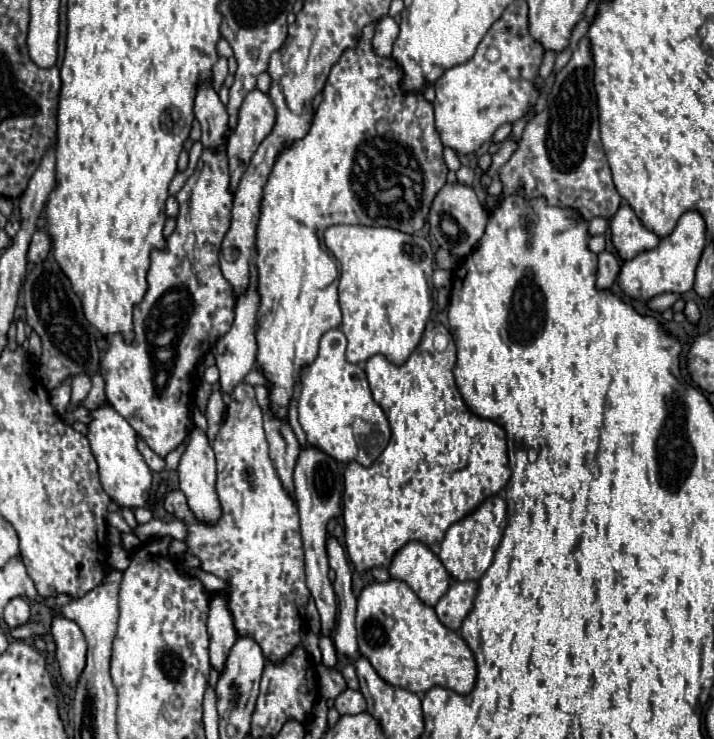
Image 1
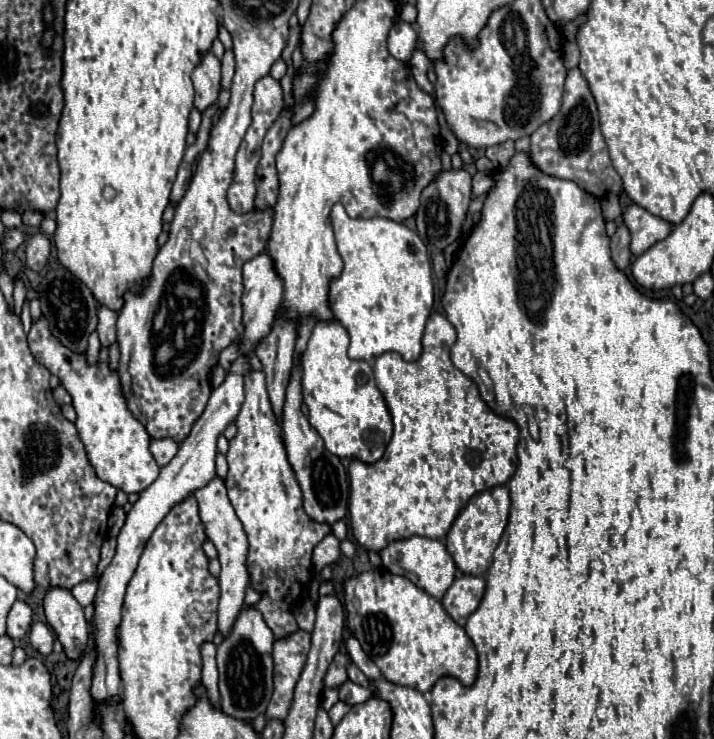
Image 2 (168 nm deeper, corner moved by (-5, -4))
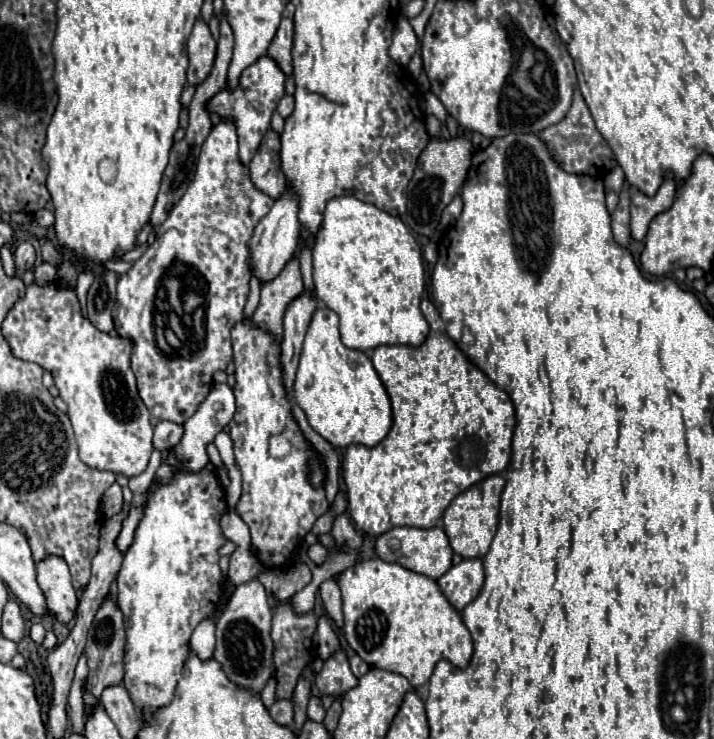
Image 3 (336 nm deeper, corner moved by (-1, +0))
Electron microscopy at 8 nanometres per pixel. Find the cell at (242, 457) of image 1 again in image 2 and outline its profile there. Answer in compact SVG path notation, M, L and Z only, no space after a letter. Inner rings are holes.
M252 370L246 376L246 400L240 408L240 414L236 418L238 432L230 440L230 450L226 454L228 458L228 474L226 474L226 488L228 496L234 498L234 510L244 526L244 532L248 536L248 574L250 574L250 588L254 588L260 594L260 600L252 606L256 608L262 616L268 628L274 632L276 640L288 638L292 632L298 632L298 622L294 618L294 602L298 596L306 594L306 588L312 580L312 552L314 546L330 532L328 524L318 524L308 518L308 514L302 508L302 490L294 478L294 472L288 464L286 458L286 448L282 440L282 428L278 426L268 394L266 394L266 384L264 384L264 372Z

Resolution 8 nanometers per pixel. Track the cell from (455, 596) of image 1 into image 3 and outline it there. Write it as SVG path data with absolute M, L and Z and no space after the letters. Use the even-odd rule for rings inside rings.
M480 558L462 560L438 578L440 590L456 610L462 610L466 604L470 604L478 596L482 584L484 568Z

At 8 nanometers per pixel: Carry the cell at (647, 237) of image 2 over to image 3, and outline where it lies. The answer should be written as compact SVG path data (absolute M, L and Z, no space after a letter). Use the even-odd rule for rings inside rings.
M670 172L664 174L664 180L666 182L662 182L662 186L658 188L658 192L654 196L634 192L632 206L630 206L630 214L632 214L630 230L632 230L634 240L644 240L652 218L672 206L672 200L676 194L676 180Z

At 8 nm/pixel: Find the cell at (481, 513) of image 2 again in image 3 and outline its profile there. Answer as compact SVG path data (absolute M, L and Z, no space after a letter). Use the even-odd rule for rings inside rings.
M492 474L472 488L468 488L464 494L456 496L452 504L446 508L442 516L444 532L450 540L450 546L456 554L462 558L484 558L484 554L490 548L490 542L498 528L498 510L500 510L500 494L504 490L504 478L498 474Z

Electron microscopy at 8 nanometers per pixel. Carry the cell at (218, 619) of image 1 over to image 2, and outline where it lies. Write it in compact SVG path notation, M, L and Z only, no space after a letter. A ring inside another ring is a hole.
M214 476L204 488L198 488L194 492L196 500L198 500L198 510L200 510L200 518L202 524L206 528L206 538L216 546L218 550L218 560L222 564L222 572L218 576L220 580L220 606L218 606L218 630L224 636L228 636L228 628L232 628L232 620L236 620L236 616L240 616L240 608L244 608L244 592L248 588L250 576L246 570L246 554L248 554L248 540L242 528L242 522L238 520L228 496L226 496L226 486L224 480L220 476Z

